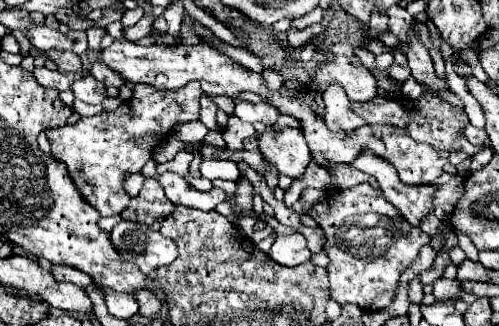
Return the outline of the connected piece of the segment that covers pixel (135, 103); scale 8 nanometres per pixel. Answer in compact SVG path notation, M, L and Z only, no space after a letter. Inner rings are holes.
M192 81L182 89L156 89L152 85L134 85L132 99L122 103L114 111L102 111L94 117L82 117L74 125L46 129L46 137L52 145L52 155L66 163L72 181L84 199L94 205L102 217L120 215L130 197L122 189L126 173L137 173L152 157L152 151L160 145L160 135L168 135L176 125L196 121L200 117L202 89Z

